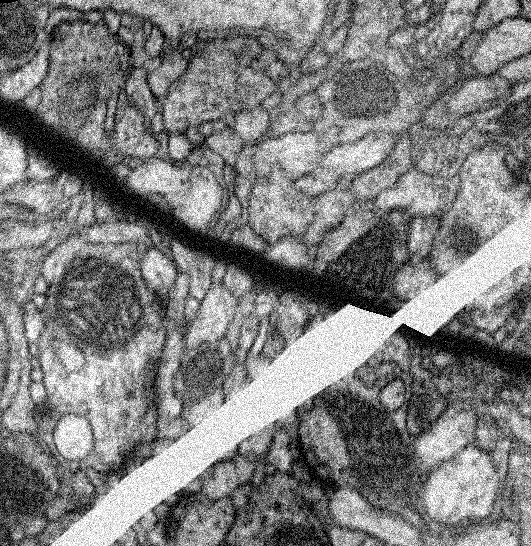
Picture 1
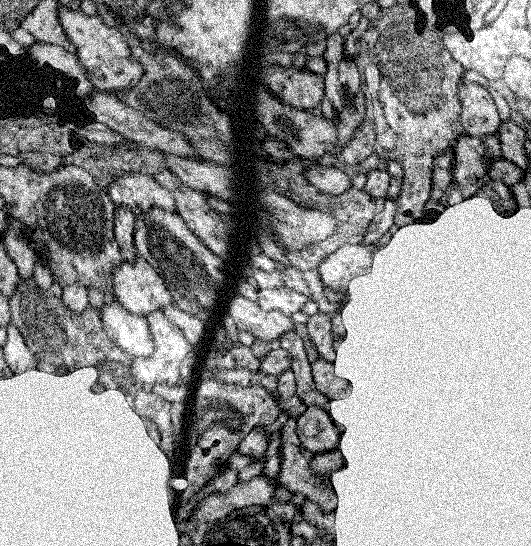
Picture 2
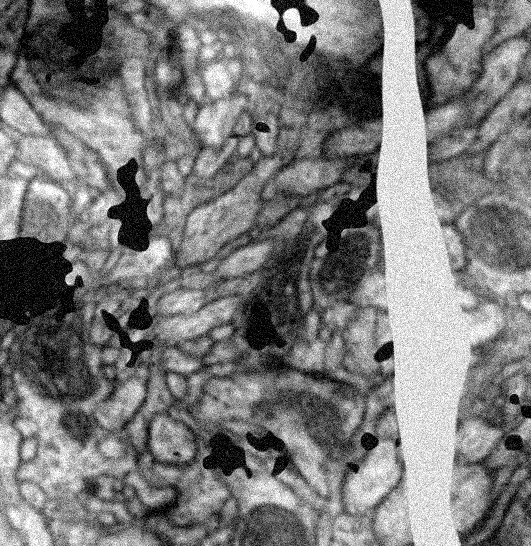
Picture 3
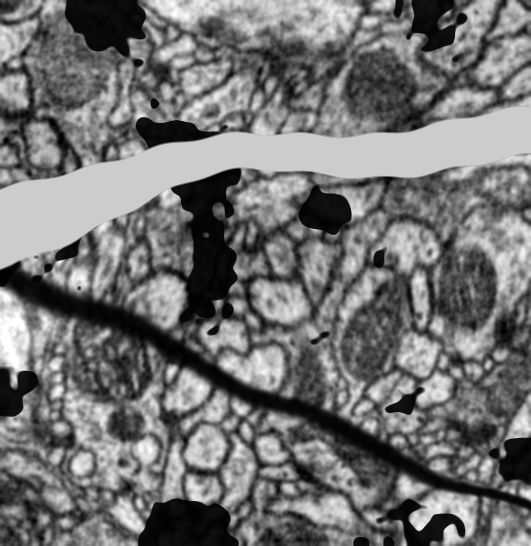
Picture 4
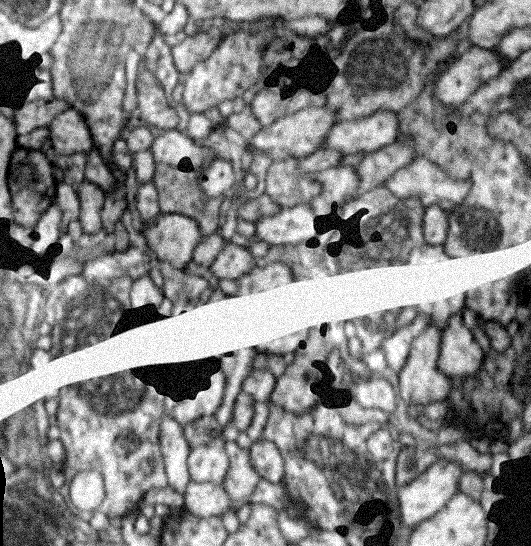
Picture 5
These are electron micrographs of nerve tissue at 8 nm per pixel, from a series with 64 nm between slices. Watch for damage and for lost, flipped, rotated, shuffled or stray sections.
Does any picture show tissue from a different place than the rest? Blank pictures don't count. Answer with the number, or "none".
none

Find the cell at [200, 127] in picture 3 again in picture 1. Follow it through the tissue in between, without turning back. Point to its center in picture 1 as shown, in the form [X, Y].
[217, 82]

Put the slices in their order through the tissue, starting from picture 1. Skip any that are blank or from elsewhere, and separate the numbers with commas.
1, 5, 4, 2, 3

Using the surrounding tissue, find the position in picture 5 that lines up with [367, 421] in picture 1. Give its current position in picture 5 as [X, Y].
[353, 472]

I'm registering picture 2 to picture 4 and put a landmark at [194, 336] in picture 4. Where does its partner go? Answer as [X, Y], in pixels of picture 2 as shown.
[304, 299]

